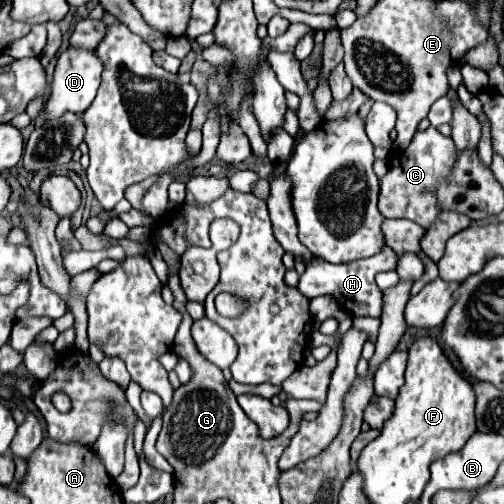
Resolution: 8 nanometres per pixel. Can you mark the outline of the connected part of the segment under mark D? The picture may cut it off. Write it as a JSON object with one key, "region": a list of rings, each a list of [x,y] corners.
{"region":[[[74,46],[64,50],[60,54],[56,70],[54,70],[52,92],[50,92],[46,106],[44,106],[46,108],[44,120],[60,118],[64,112],[84,112],[96,96],[96,90],[100,86],[100,74],[102,74],[102,62],[98,60],[98,56],[94,56],[94,50],[74,48]]]}

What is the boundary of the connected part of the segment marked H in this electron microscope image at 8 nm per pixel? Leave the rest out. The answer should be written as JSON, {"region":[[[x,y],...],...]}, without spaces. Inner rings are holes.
{"region":[[[390,246],[382,248],[382,252],[366,258],[366,260],[354,260],[350,264],[330,264],[326,260],[314,256],[314,260],[310,260],[310,264],[306,264],[306,272],[300,276],[298,290],[308,298],[314,298],[320,294],[332,294],[338,300],[338,304],[352,316],[378,318],[382,312],[382,290],[376,286],[374,276],[378,272],[396,270],[396,264],[398,264],[398,256]]]}

